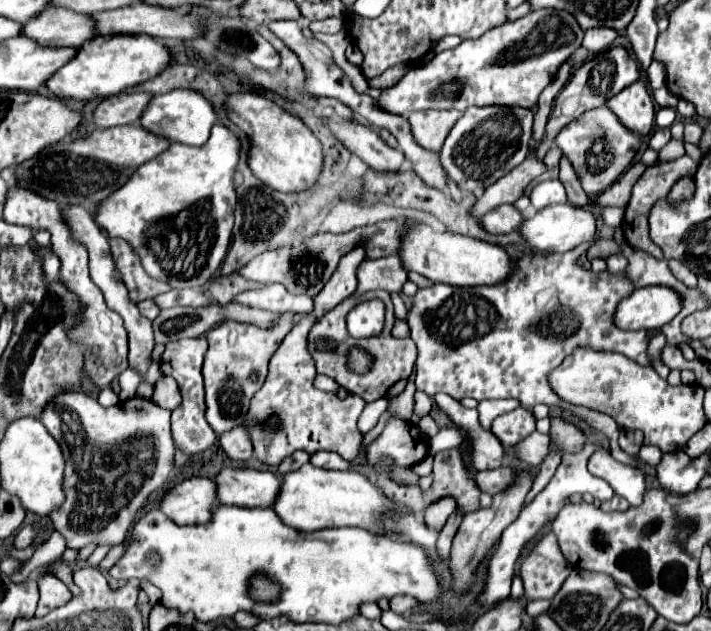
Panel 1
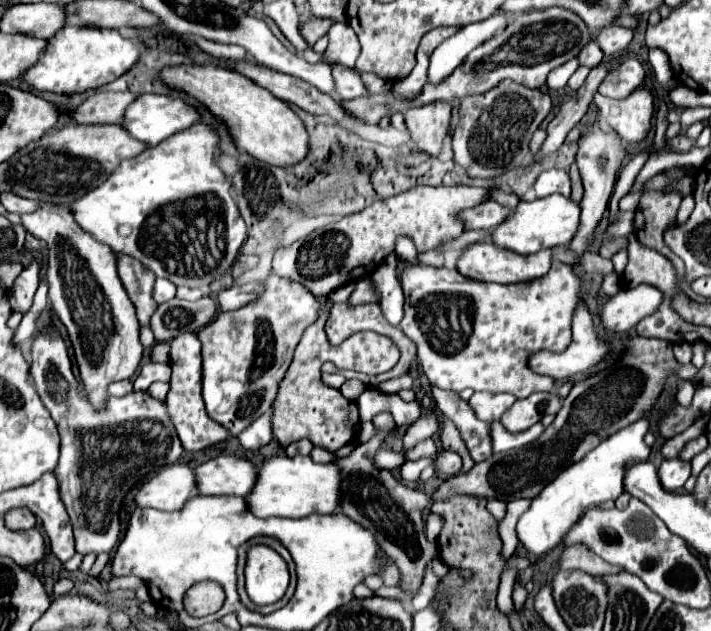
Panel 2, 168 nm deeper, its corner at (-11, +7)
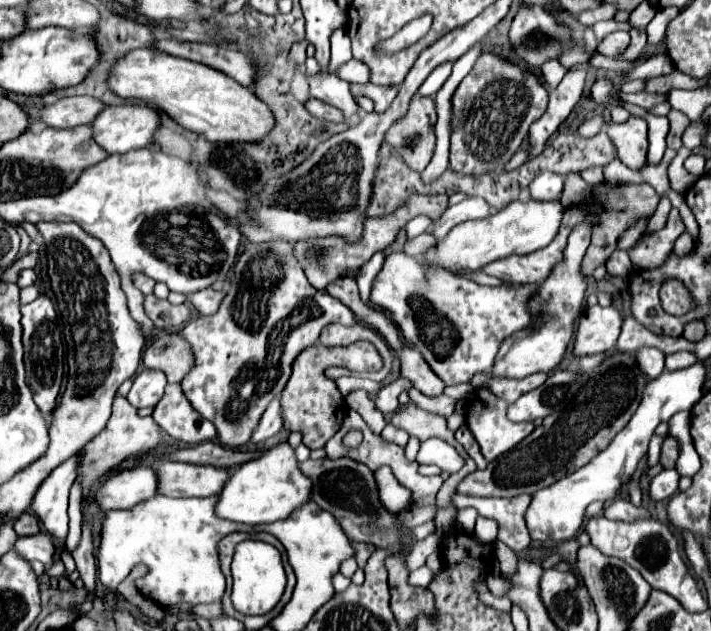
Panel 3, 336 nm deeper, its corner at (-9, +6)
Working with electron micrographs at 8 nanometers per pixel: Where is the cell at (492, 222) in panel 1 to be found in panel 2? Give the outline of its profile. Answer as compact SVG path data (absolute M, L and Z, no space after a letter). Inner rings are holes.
M487 200L475 208L463 210L459 220L463 222L463 230L493 230L507 218L507 214L509 212L501 204Z

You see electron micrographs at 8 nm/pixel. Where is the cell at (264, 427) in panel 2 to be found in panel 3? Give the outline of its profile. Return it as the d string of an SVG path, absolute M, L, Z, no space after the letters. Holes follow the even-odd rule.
M273 399L273 403L269 403L267 411L263 413L257 429L253 431L251 435L251 443L259 445L263 443L265 439L273 437L275 433L279 433L279 429L283 427L283 421L281 421L281 409L279 409L279 399Z

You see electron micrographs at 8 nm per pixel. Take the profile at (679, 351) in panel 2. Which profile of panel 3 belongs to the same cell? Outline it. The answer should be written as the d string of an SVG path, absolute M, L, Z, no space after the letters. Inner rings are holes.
M645 347L645 349L639 349L635 353L635 357L637 357L637 363L641 365L641 369L645 369L645 375L649 379L655 379L665 371L665 355L659 349Z

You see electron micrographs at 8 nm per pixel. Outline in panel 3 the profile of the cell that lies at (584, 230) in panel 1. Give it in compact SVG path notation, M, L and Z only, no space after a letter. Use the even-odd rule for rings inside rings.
M513 201L499 213L487 217L485 221L469 221L457 225L439 245L431 249L423 261L429 265L441 265L459 275L469 271L481 271L487 263L509 257L527 255L537 249L547 247L559 233L565 207L559 201Z

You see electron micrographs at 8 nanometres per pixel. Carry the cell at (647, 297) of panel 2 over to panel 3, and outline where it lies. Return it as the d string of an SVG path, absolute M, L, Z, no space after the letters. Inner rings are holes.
M587 307L577 325L575 353L577 355L597 355L615 347L619 331L623 325L623 315L617 307Z

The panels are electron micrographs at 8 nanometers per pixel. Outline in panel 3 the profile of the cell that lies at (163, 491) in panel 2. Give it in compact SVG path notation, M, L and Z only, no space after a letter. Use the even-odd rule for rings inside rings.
M135 467L107 477L97 487L95 499L101 509L131 509L143 501L153 499L159 491L159 475L153 467Z

